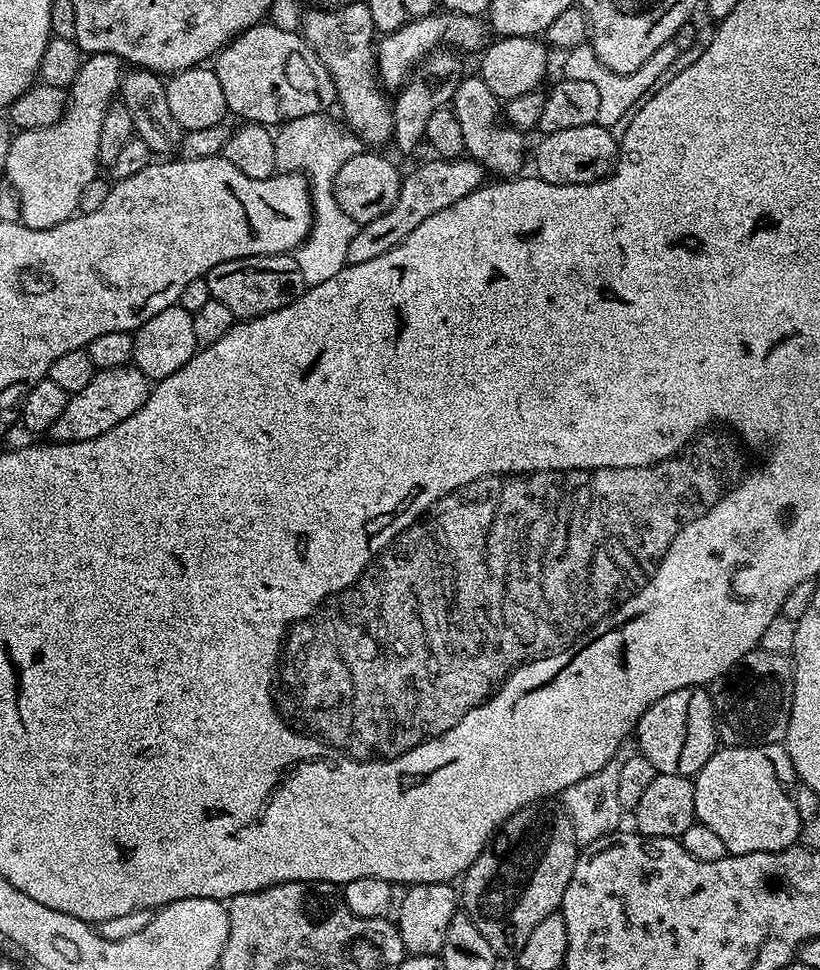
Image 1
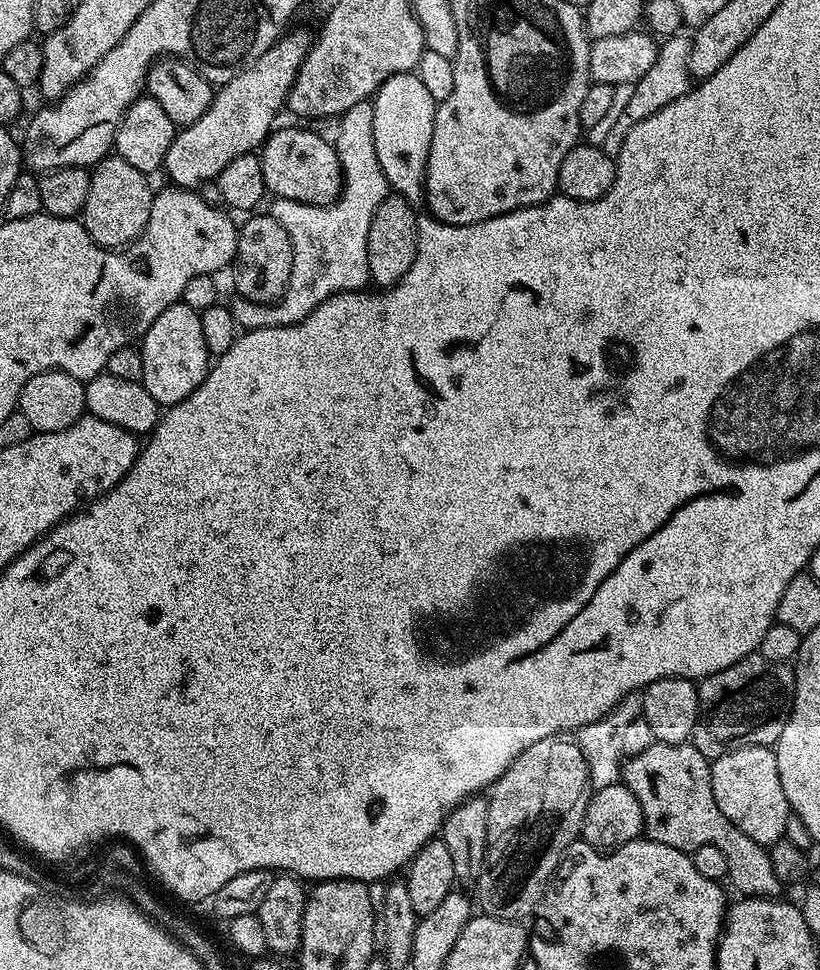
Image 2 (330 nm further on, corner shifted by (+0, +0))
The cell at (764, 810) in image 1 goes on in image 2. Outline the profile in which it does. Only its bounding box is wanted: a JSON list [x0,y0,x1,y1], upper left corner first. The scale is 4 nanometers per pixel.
[711,744,790,846]

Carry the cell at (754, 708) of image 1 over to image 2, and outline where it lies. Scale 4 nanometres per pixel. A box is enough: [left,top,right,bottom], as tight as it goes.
[696,654,796,749]

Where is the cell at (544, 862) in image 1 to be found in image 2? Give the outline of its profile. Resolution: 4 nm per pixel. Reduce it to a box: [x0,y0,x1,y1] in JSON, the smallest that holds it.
[474,735,592,922]

